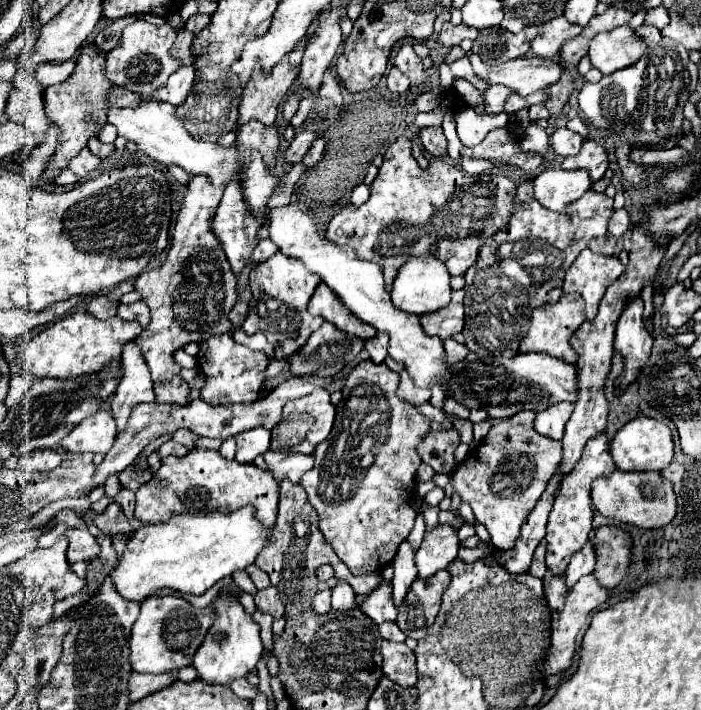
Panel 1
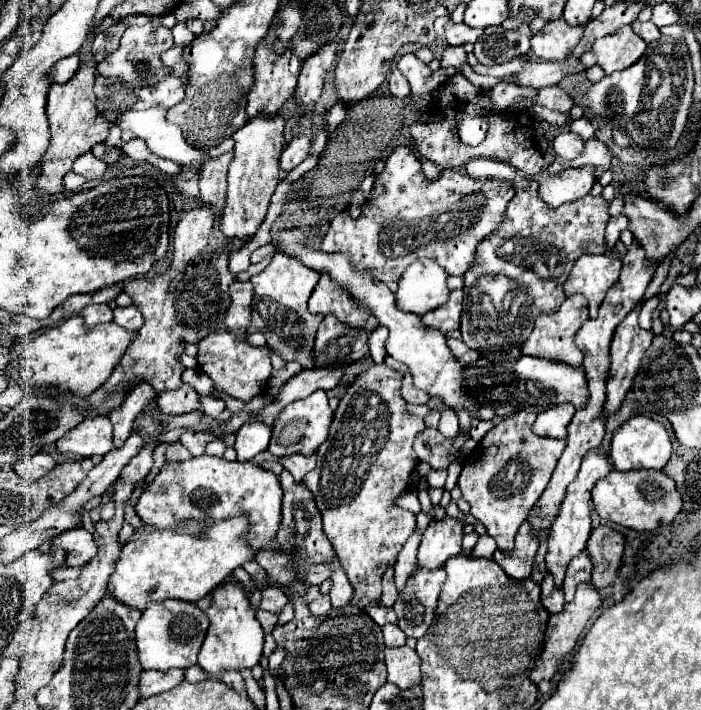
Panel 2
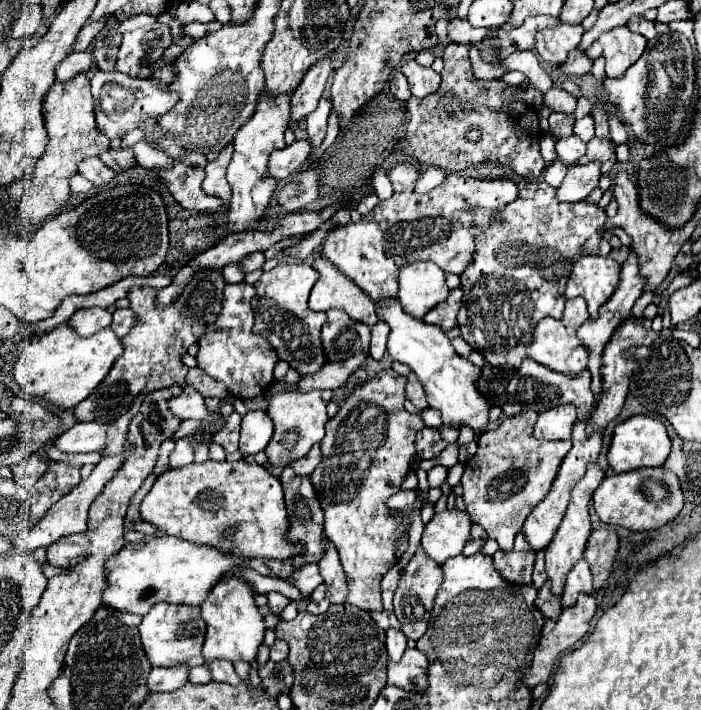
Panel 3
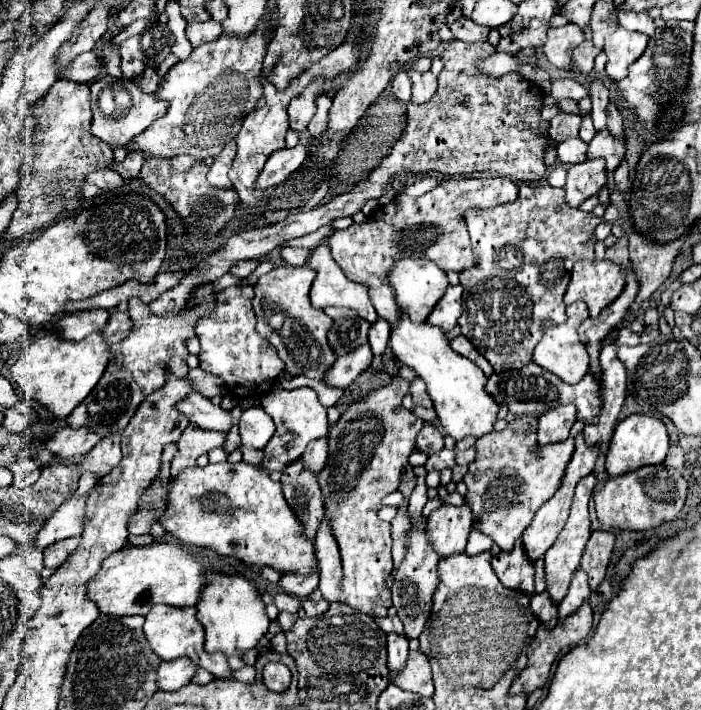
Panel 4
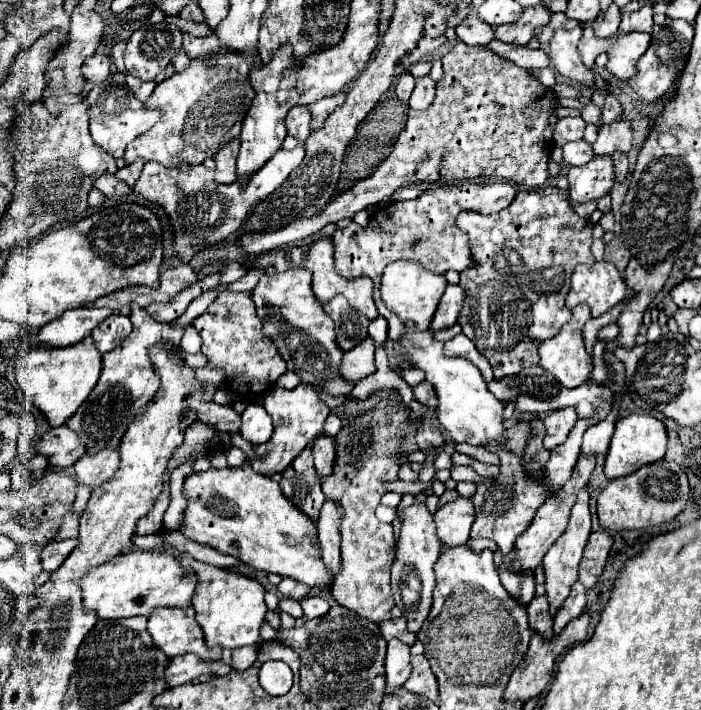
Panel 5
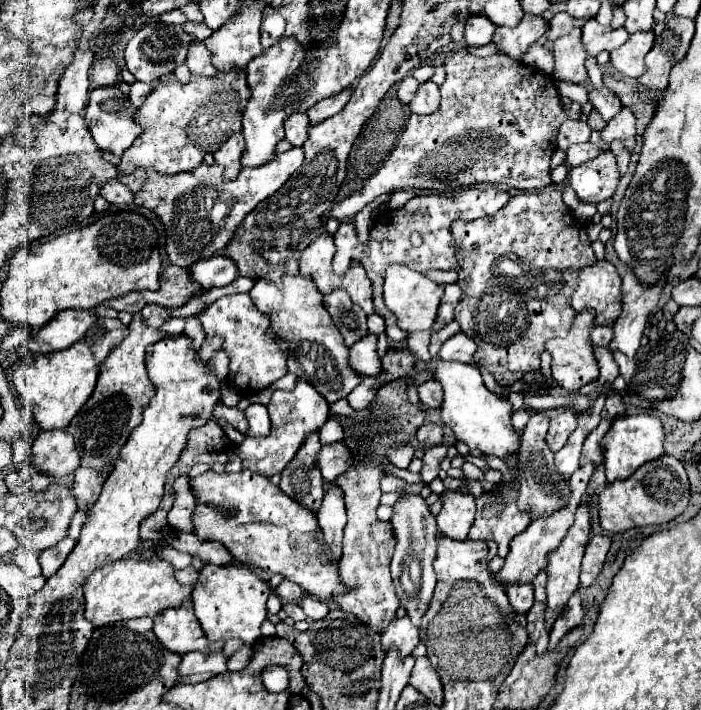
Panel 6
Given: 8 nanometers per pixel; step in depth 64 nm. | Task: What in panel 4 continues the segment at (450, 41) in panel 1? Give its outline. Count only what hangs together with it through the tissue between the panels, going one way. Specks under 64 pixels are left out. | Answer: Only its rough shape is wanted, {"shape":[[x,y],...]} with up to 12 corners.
{"shape":[[470,18],[450,24],[454,38],[462,42],[488,40],[490,28]]}

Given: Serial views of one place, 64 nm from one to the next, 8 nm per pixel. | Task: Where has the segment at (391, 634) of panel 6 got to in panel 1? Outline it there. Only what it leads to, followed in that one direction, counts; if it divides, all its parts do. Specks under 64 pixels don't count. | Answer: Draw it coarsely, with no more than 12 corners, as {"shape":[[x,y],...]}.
{"shape":[[380,582],[360,610],[376,624],[396,620],[390,582]]}

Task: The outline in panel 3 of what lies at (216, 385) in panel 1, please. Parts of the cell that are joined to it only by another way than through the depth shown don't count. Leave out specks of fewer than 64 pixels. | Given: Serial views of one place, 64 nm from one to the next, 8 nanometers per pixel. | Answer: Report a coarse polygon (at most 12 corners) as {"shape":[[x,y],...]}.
{"shape":[[254,286],[224,288],[196,356],[236,398],[264,394],[278,360],[252,334]]}

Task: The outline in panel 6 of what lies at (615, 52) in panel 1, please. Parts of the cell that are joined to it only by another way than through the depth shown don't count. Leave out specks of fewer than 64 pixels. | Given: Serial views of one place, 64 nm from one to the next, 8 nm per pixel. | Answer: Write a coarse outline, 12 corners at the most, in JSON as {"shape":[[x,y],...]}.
{"shape":[[634,32],[610,52],[622,76],[638,78],[644,56],[654,44],[652,32]]}

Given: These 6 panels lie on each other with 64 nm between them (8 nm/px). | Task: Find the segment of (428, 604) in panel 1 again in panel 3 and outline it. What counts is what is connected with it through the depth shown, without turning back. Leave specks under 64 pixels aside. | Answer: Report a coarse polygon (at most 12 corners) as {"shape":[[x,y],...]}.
{"shape":[[418,548],[394,594],[402,632],[426,632],[442,568]]}

